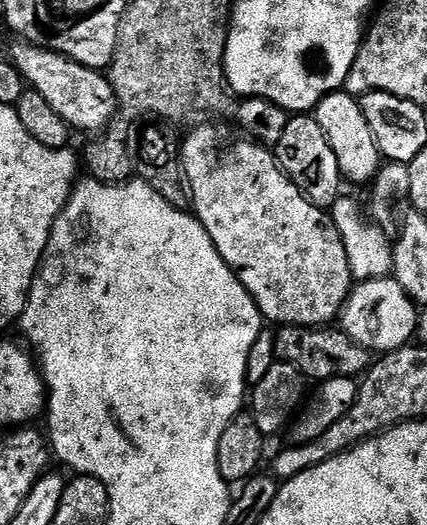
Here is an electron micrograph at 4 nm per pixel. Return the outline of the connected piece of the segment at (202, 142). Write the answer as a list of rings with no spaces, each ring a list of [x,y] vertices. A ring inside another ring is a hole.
[[[231,123],[229,124],[200,124],[180,144],[180,157],[186,170],[186,178],[190,178],[191,211],[206,230],[206,234],[210,234],[218,254],[222,254],[224,261],[230,265],[240,285],[254,298],[254,302],[260,308],[260,314],[265,321],[272,323],[273,320],[273,325],[276,326],[297,324],[303,328],[331,325],[335,321],[332,319],[335,316],[337,319],[343,313],[344,303],[347,302],[348,295],[354,287],[350,262],[346,258],[346,246],[342,242],[336,223],[325,209],[319,208],[318,205],[308,201],[308,197],[301,192],[300,187],[280,169],[280,164],[277,162],[275,155],[265,145],[249,138],[245,133],[233,127]]]

